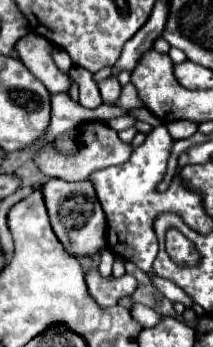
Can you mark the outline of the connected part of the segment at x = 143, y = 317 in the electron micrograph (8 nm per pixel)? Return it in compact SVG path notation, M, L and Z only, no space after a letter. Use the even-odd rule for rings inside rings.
M135 305L133 309L131 309L131 313L133 313L133 317L143 325L143 327L155 327L157 323L159 323L159 313L155 313L153 309L149 309L149 307L143 307L143 305Z

